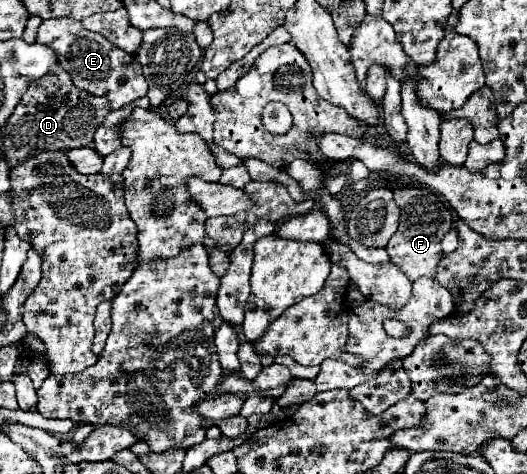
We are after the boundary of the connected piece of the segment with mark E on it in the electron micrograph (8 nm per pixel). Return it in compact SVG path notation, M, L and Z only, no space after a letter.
M73 18L43 20L35 40L57 52L61 68L69 72L77 88L83 88L83 92L91 92L95 96L107 96L109 106L113 110L119 110L135 102L137 98L147 96L147 80L141 72L141 64L137 64L137 56L127 54L121 48L115 48L101 34L85 30L81 22Z

